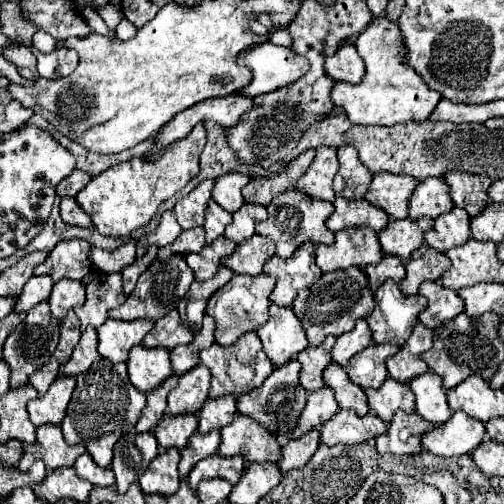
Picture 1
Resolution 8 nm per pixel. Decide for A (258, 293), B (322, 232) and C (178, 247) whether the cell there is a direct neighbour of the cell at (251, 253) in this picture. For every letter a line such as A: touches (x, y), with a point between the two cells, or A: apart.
A: touches (248, 274)
B: touches (268, 237)
C: apart

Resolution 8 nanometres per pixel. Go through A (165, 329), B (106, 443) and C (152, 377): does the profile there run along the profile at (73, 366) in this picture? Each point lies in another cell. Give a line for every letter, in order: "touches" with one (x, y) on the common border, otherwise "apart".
A: apart
B: touches (88, 367)
C: apart

